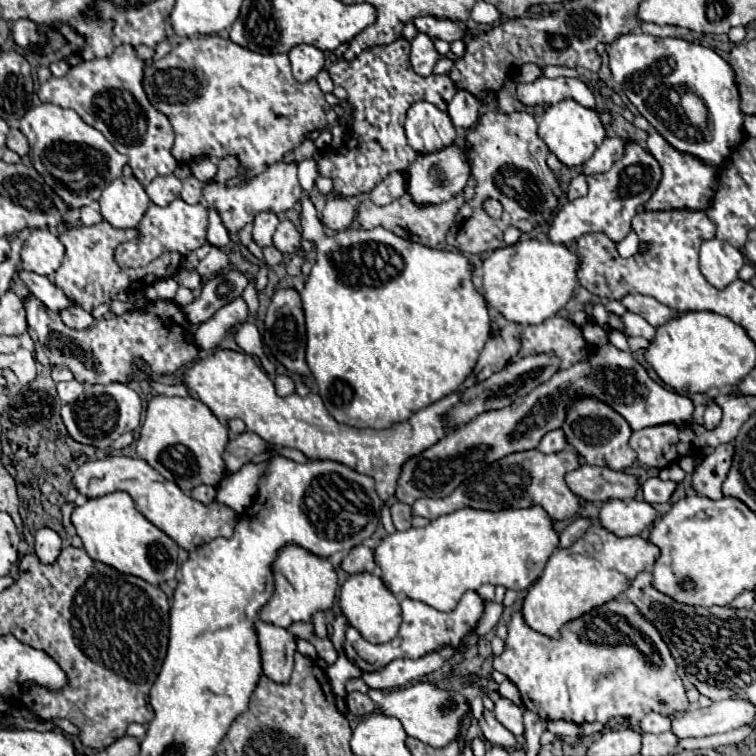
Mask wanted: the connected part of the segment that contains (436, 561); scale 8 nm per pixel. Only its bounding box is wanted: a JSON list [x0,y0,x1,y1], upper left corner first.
[375,505,559,611]

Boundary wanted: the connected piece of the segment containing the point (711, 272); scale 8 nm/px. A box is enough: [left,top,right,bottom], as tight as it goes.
[699,239,745,289]

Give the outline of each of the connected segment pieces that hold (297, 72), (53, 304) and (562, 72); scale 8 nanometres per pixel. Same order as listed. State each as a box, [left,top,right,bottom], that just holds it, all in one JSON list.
[[289,45,325,83],[21,273,77,313],[542,66,579,78]]

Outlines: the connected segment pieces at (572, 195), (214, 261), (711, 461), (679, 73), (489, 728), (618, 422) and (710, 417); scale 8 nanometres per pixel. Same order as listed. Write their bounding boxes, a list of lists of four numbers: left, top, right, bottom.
[[567,175,587,201],[195,247,229,277],[691,443,733,499],[609,33,743,165],[479,711,517,749],[561,397,637,471],[705,403,721,429]]

